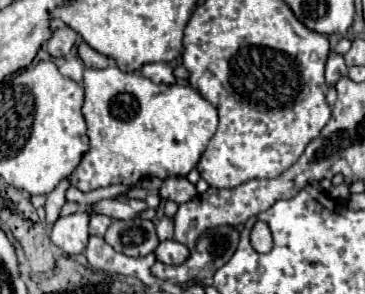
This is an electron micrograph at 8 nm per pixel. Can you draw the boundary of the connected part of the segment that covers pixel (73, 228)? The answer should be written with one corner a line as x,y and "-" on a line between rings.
78,211
68,217
60,217
50,233
52,243
56,243
66,255
84,253
88,243
88,213

